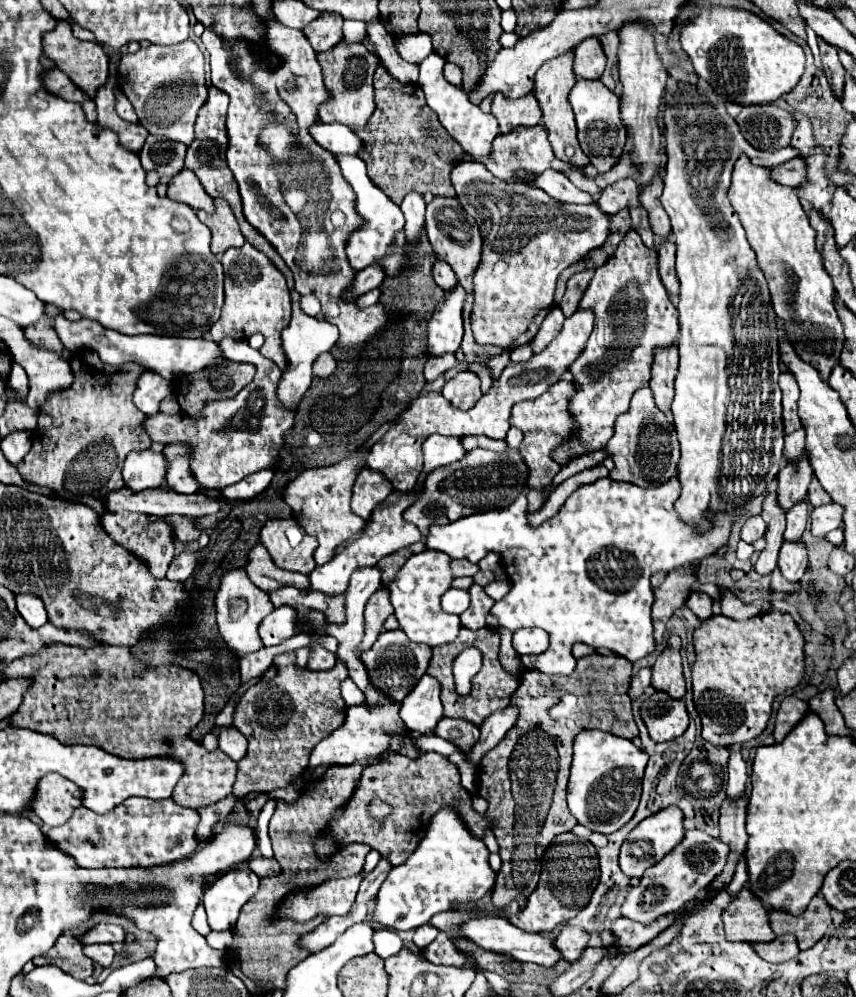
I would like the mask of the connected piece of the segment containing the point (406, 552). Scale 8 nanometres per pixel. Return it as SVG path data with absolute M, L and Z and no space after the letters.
M418 541L418 543L410 545L410 547L404 547L404 549L400 549L400 551L394 551L394 553L390 553L390 555L382 557L380 563L378 563L378 569L382 569L382 585L388 585L388 583L396 577L398 569L402 569L402 565L406 563L406 559L408 559L410 555L422 553L424 549L426 549L426 543L424 543L424 541Z

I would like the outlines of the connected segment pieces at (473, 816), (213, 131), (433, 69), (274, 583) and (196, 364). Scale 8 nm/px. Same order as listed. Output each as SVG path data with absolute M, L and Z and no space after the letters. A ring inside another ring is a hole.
M422 753L420 759L410 759L402 755L386 755L378 765L370 765L364 769L362 781L356 787L350 801L346 803L346 807L340 809L338 815L330 819L330 833L316 841L316 853L318 857L326 859L338 849L338 843L360 841L380 851L382 857L390 857L392 865L400 865L416 849L418 839L422 839L424 817L428 823L430 817L440 807L450 803L458 805L458 811L462 813L466 825L472 829L474 837L482 837L484 827L490 827L490 825L484 819L484 815L472 809L470 793L462 787L456 765L452 765L440 753ZM372 803L386 803L392 809L392 813L386 817L384 823L374 821L370 817Z
M214 85L208 87L208 101L202 105L200 113L198 113L198 119L196 119L196 137L192 141L192 145L188 147L188 153L186 153L186 169L190 169L198 179L200 183L204 185L206 193L210 197L222 197L228 201L228 205L232 207L238 223L240 223L240 231L244 233L246 241L250 245L254 245L258 251L262 251L276 267L278 271L284 273L284 277L288 279L288 287L292 289L294 283L292 283L292 273L288 269L288 265L282 261L282 257L278 257L276 249L266 241L266 239L256 239L256 231L252 225L248 225L248 221L244 219L242 215L242 203L240 203L240 195L238 195L238 185L232 177L232 171L228 169L226 165L226 147L228 147L228 135L226 135L226 111L228 111L228 103L230 103L230 97L226 97L226 93L222 93L220 89L214 89Z
M432 53L430 57L426 57L420 63L418 83L420 83L420 87L426 95L426 103L430 105L430 109L436 111L442 127L450 133L452 139L456 139L460 143L460 147L464 149L464 153L468 157L472 157L472 159L488 157L492 153L492 141L500 133L498 131L498 121L492 113L484 113L478 105L474 105L462 87L456 87L456 85L446 81L444 71L442 71L444 63L446 61L442 57L438 57L436 53Z
M260 543L250 549L248 563L246 563L244 569L246 569L246 575L250 577L250 581L266 593L280 589L284 585L292 585L292 587L298 587L298 589L306 589L310 585L306 575L290 573L290 571L276 567L270 553Z
M62 313L56 317L56 333L60 341L70 349L92 349L100 355L102 363L106 365L126 365L126 363L138 363L144 369L150 369L164 379L174 379L178 375L196 373L210 365L216 365L220 361L226 361L222 355L222 349L212 339L186 339L186 337L160 337L160 335L124 335L112 329L106 329L98 325L98 321L92 319L80 319L80 321L68 321Z

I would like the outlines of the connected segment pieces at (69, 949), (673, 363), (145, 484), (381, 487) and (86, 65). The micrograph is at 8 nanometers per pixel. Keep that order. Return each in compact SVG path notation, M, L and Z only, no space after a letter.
M64 933L50 953L34 959L34 965L56 965L82 981L90 977L94 969L94 963L82 953L82 943L72 933Z
M656 349L656 359L652 365L650 389L654 391L656 405L672 423L670 405L674 399L674 377L678 375L678 349Z
M148 449L130 453L130 457L126 457L122 467L122 479L128 489L134 489L134 493L164 485L164 477L166 467L162 455L152 453Z
M364 467L354 483L354 497L352 497L352 511L362 519L368 519L372 509L390 495L392 483L384 477L384 473Z
M56 19L56 27L42 35L42 47L44 47L44 55L60 71L64 71L74 81L74 85L78 85L78 89L82 89L90 99L94 99L96 91L108 81L108 55L100 45L76 39L72 33L72 25L68 21Z

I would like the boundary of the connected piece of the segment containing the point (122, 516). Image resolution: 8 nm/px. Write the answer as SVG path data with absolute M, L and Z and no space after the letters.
M106 513L102 517L102 527L104 531L124 549L128 549L132 555L142 559L148 567L148 571L156 579L166 577L166 569L170 567L174 559L174 539L170 533L170 527L164 521L158 521L156 515L142 515L142 513Z

